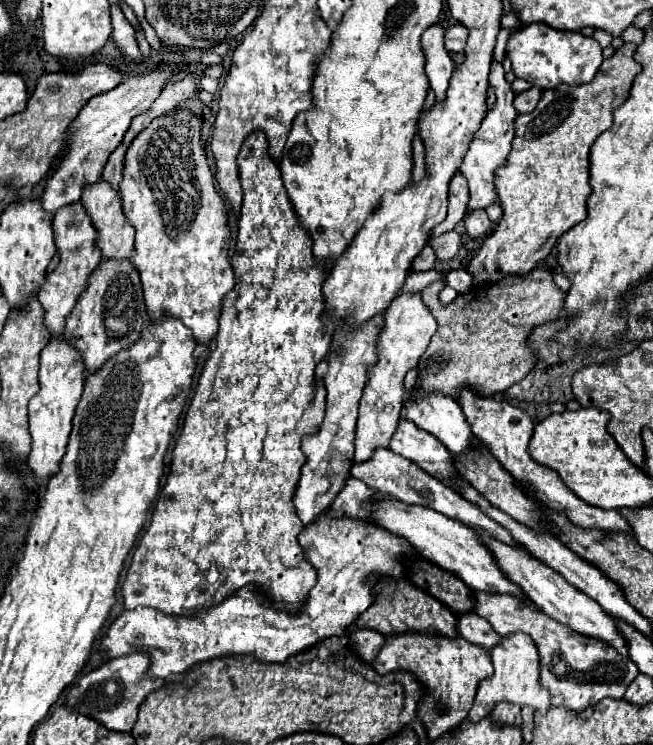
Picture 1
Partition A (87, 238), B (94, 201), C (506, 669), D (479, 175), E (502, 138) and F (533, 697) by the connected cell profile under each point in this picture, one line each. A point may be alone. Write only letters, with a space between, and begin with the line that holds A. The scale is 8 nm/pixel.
A
B
C F
D E

